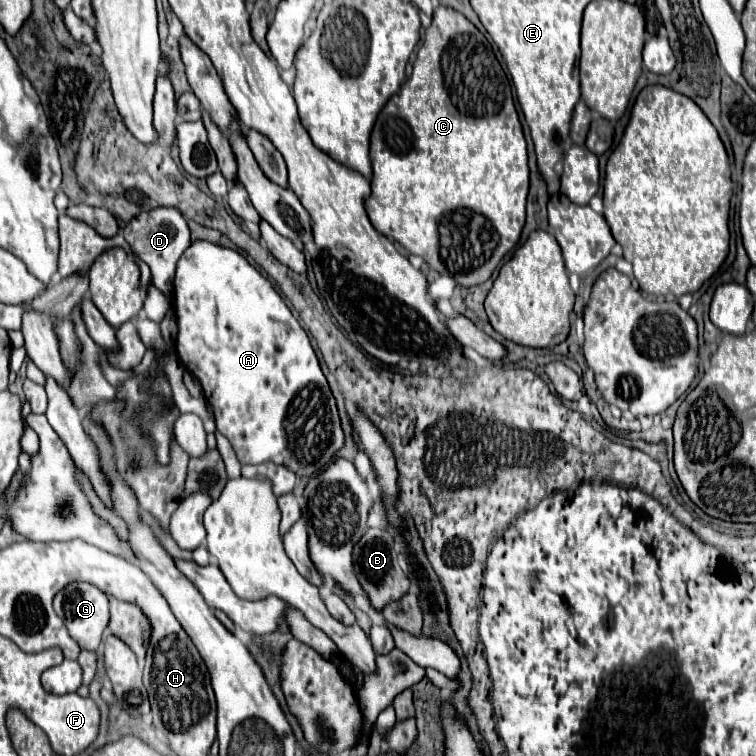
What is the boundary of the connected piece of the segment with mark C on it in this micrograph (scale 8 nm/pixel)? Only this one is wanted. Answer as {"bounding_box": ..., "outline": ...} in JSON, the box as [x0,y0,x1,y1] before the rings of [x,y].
{"bounding_box":[365,6,529,286],"outline":[[[439,6],[433,14],[433,24],[425,32],[425,42],[417,54],[417,60],[413,64],[411,78],[401,86],[401,90],[389,98],[389,102],[383,106],[383,110],[377,116],[377,122],[371,132],[371,166],[373,166],[373,178],[371,178],[371,194],[365,198],[365,210],[375,226],[377,232],[383,236],[399,242],[409,254],[421,256],[429,268],[433,268],[439,274],[447,274],[455,278],[461,286],[477,286],[491,278],[493,270],[499,266],[503,256],[517,244],[521,236],[521,228],[525,224],[525,198],[529,190],[529,168],[527,168],[527,148],[525,138],[521,130],[519,116],[515,116],[515,104],[511,96],[509,80],[497,62],[491,44],[487,38],[457,10]]]}

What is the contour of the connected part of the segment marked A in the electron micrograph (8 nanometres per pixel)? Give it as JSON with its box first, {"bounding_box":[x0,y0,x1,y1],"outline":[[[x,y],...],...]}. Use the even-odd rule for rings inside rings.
{"bounding_box":[173,240,345,478],"outline":[[[199,240],[193,242],[181,256],[181,260],[177,262],[177,272],[175,272],[175,280],[173,280],[173,308],[175,308],[175,316],[177,316],[177,326],[179,326],[179,334],[175,338],[175,350],[183,362],[183,366],[197,376],[203,394],[207,398],[207,402],[213,408],[215,414],[215,424],[217,430],[231,442],[237,458],[241,464],[263,464],[263,462],[273,462],[279,466],[289,468],[295,476],[299,478],[313,478],[317,474],[321,474],[339,454],[339,450],[345,446],[345,434],[341,428],[341,420],[339,420],[339,412],[337,412],[337,404],[335,398],[331,394],[331,388],[327,384],[325,374],[321,372],[319,360],[311,348],[309,336],[307,332],[301,328],[301,324],[295,320],[295,316],[291,314],[291,310],[285,306],[285,302],[281,300],[281,296],[273,290],[271,282],[261,276],[241,254],[237,254],[235,250],[227,250],[223,246],[215,246],[211,242]]]}

